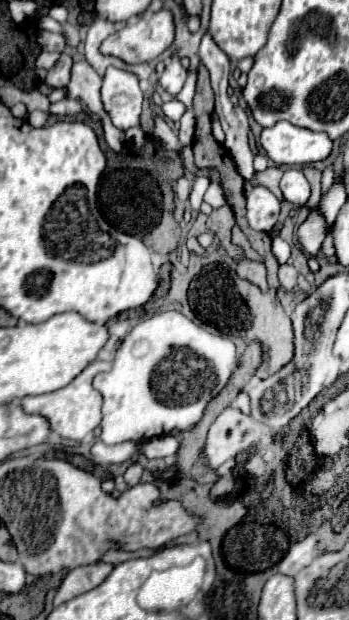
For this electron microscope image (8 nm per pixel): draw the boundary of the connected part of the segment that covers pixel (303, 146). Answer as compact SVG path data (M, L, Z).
M277 122L261 132L261 148L275 164L309 164L329 156L331 140L323 132L293 126L289 122Z

